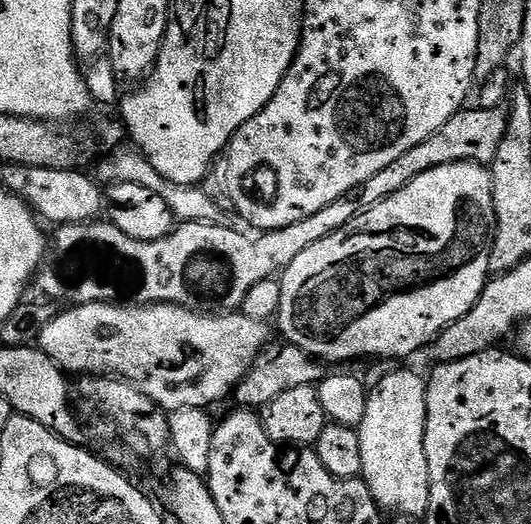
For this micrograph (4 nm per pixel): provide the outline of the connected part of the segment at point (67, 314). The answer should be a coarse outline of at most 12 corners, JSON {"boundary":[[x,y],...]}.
{"boundary":[[67,306],[36,343],[163,411],[213,408],[270,339],[249,313]]}

